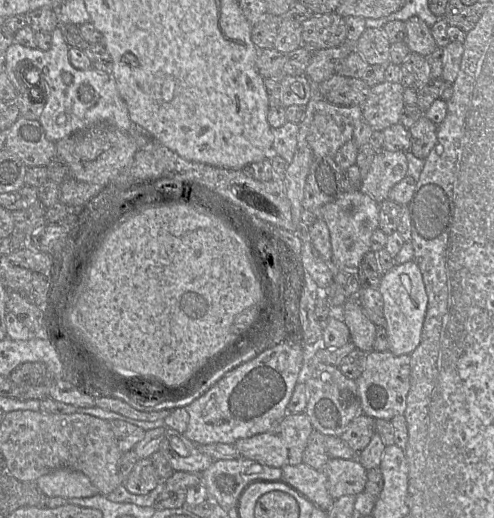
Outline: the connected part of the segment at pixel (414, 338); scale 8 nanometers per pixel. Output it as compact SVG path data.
M413 260L394 265L382 275L378 289L383 297L388 350L396 356L411 354L420 344L428 304L423 276L418 265Z

